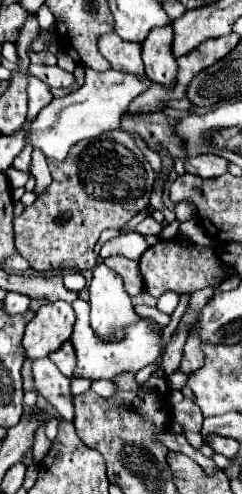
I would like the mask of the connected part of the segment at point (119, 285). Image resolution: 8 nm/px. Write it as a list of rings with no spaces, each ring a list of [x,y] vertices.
[[[103,262],[93,268],[93,278],[89,284],[89,304],[91,328],[101,338],[121,338],[123,328],[135,322],[133,304],[129,294],[123,290],[123,280]]]

